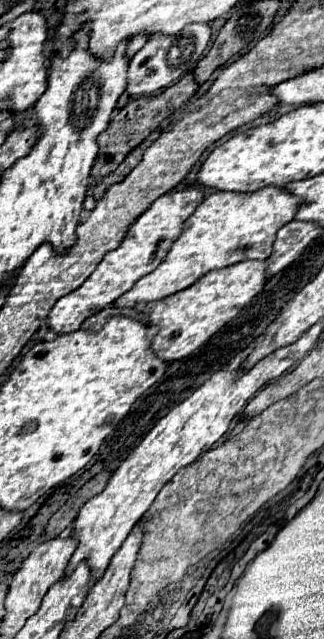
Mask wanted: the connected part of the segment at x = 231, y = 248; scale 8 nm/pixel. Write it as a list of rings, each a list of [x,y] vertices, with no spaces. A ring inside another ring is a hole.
[[[269,186],[251,194],[239,192],[215,192],[205,198],[205,202],[195,210],[195,214],[185,222],[179,242],[161,262],[157,270],[143,276],[115,306],[135,308],[141,302],[153,302],[181,292],[195,284],[211,270],[219,270],[243,260],[267,260],[273,254],[273,242],[279,228],[289,224],[303,198],[287,192],[283,186]]]

